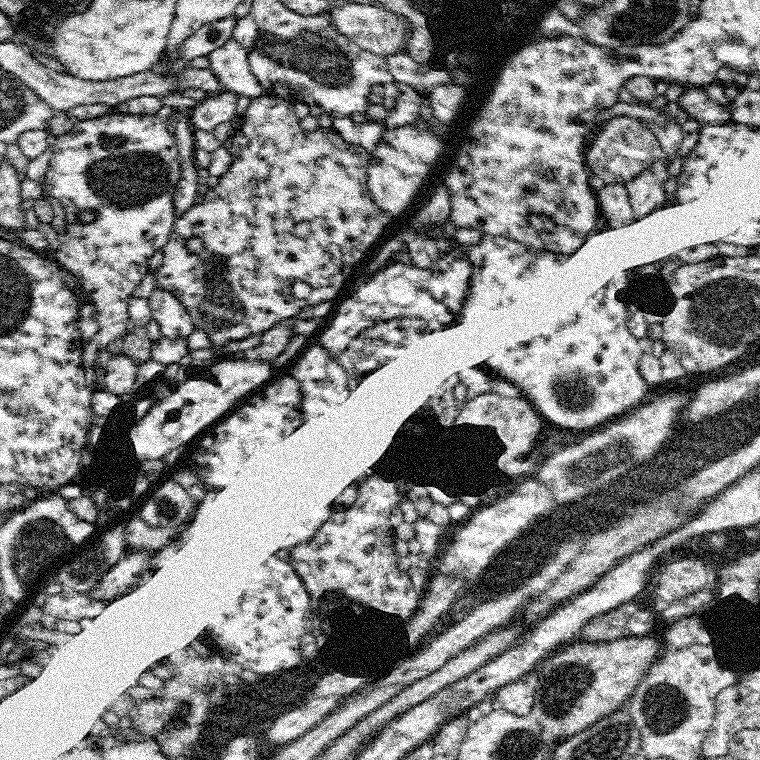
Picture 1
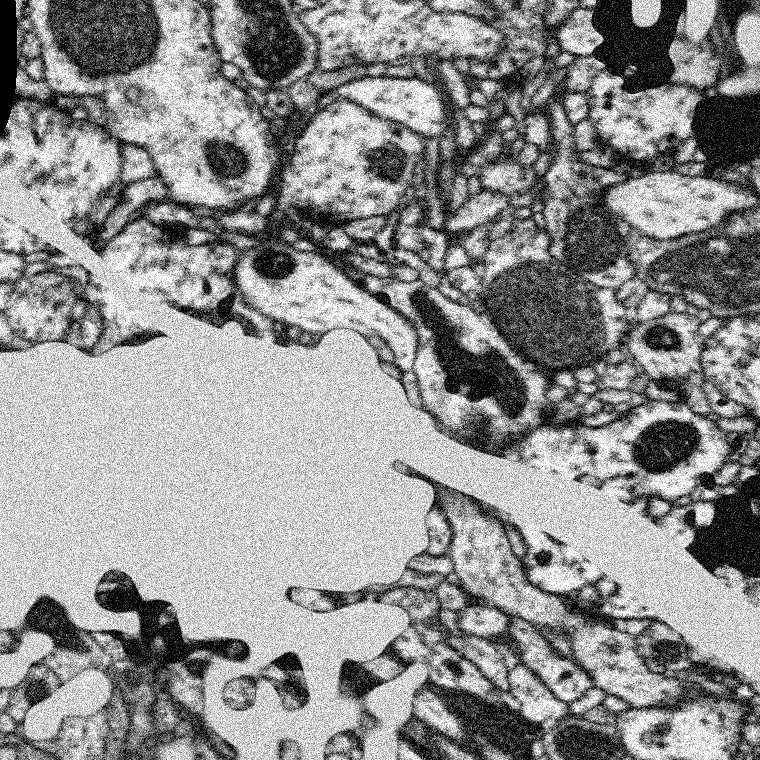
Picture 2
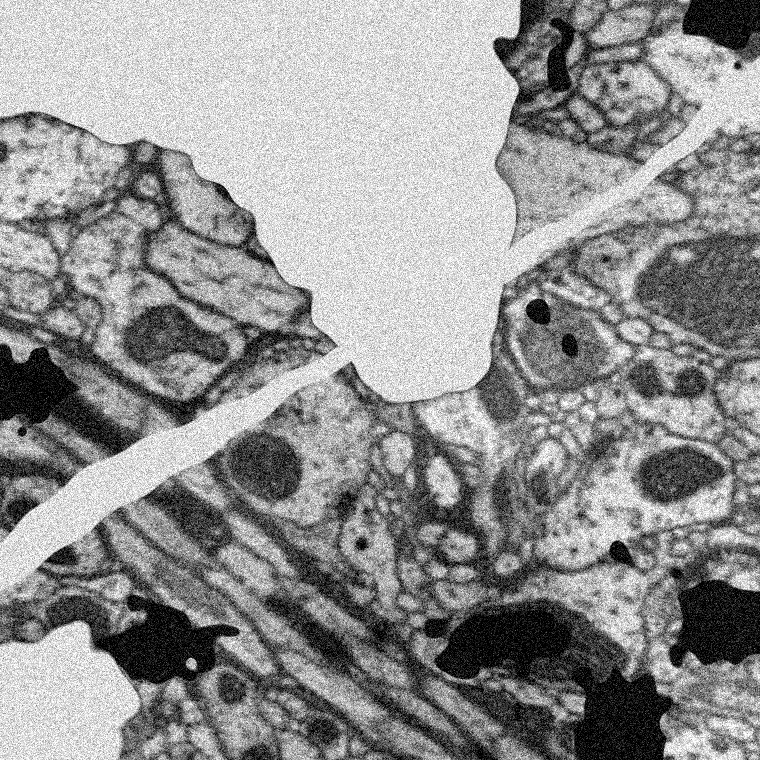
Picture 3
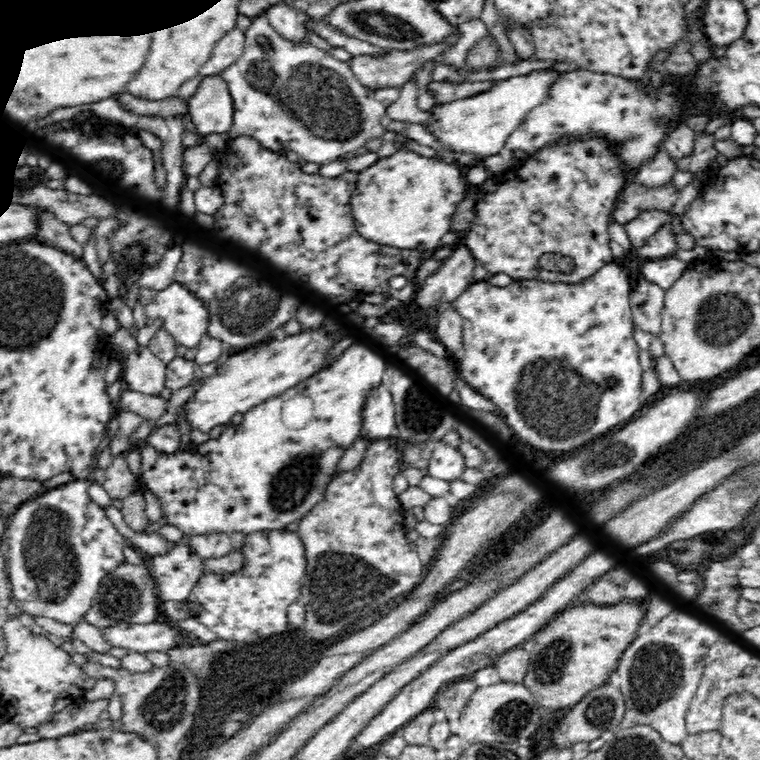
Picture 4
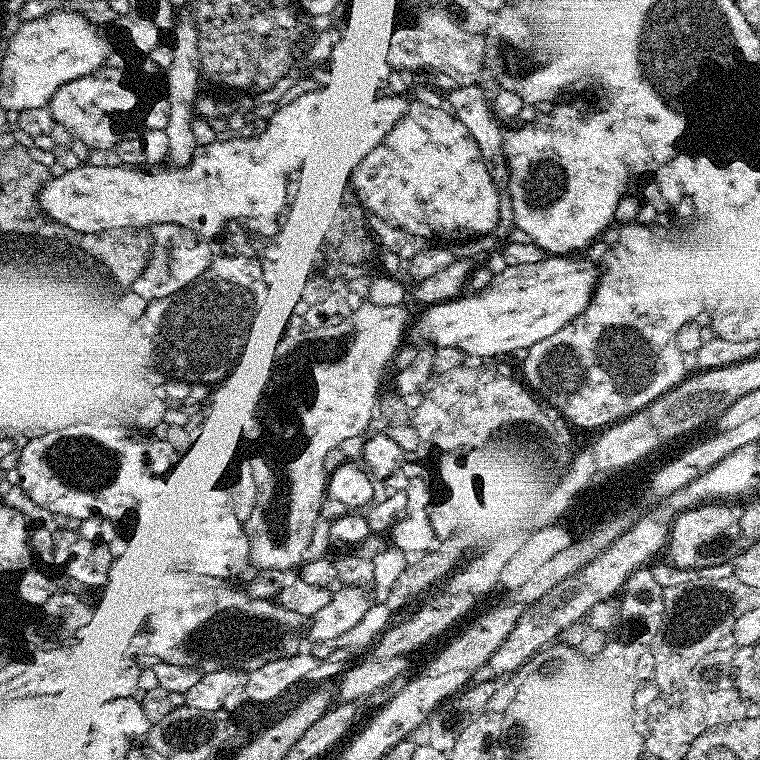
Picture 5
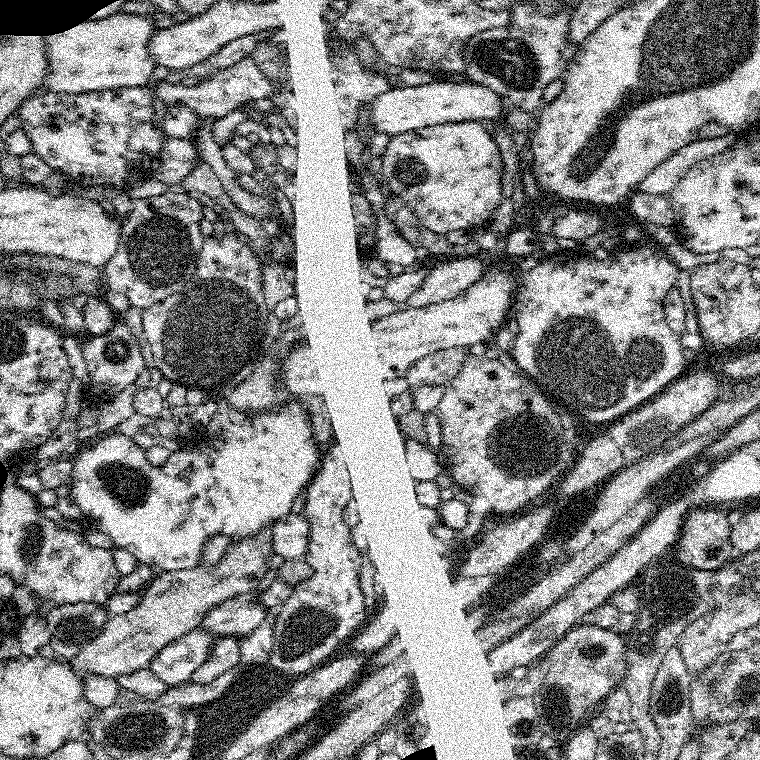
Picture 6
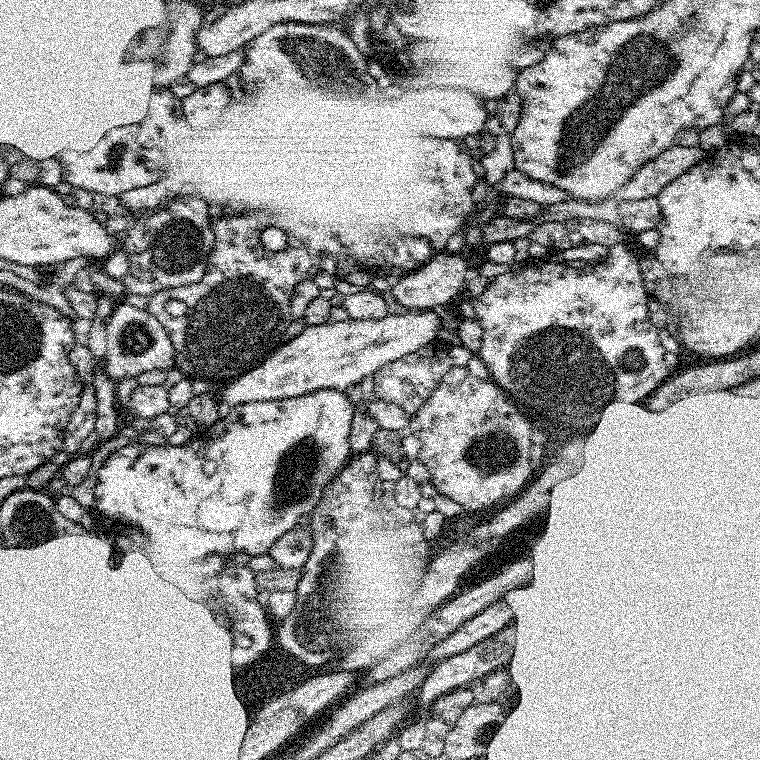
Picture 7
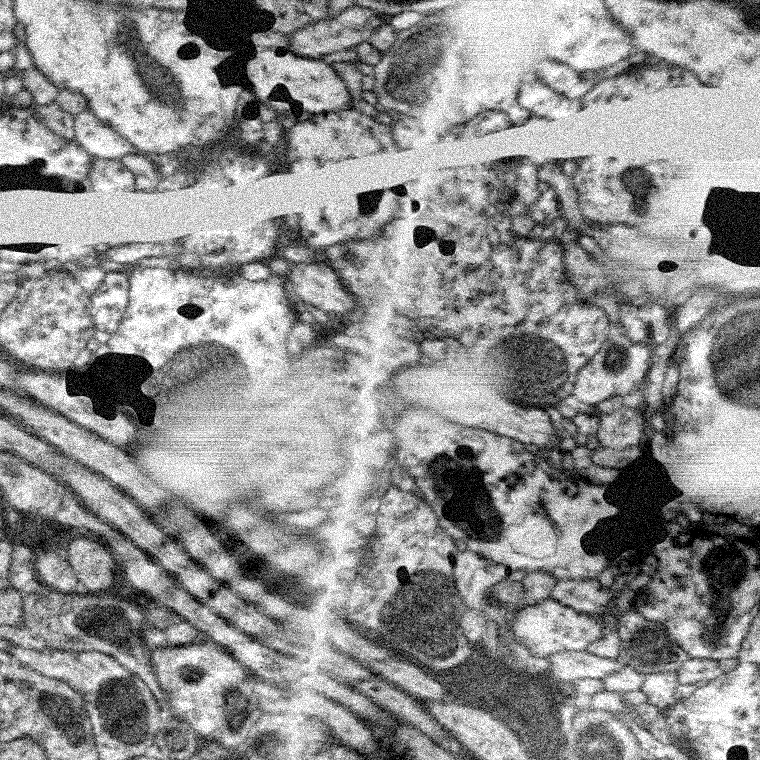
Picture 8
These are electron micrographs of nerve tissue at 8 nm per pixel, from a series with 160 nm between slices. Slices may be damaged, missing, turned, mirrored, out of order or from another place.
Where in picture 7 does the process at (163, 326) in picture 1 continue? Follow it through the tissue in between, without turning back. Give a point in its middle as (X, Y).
(136, 342)

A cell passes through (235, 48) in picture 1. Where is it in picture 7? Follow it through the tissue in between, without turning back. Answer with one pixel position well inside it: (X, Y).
(204, 109)

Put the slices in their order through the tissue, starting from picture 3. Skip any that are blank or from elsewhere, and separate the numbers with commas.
3, 5, 2, 6, 7, 8, 4, 1

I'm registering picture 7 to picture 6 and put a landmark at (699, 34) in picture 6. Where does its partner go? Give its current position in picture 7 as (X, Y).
(669, 41)

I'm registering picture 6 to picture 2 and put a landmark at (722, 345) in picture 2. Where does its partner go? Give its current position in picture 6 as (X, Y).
(47, 368)

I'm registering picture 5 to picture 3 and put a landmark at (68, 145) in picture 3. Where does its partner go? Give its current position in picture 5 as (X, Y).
(702, 163)

